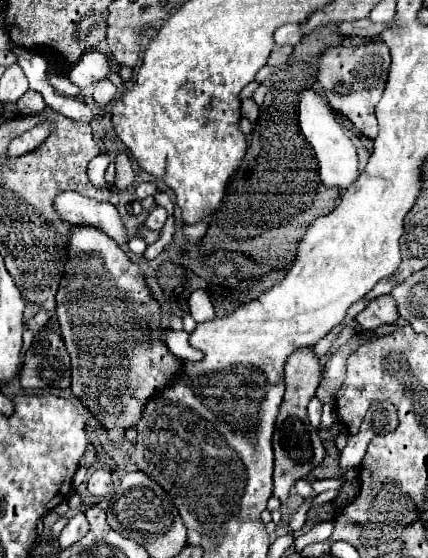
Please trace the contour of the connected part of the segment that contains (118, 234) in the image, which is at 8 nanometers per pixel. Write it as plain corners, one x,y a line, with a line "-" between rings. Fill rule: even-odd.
62,192
54,208
70,224
98,228
108,234
118,246
126,246
128,242
128,232
120,220
120,214
110,202
96,202
78,192

